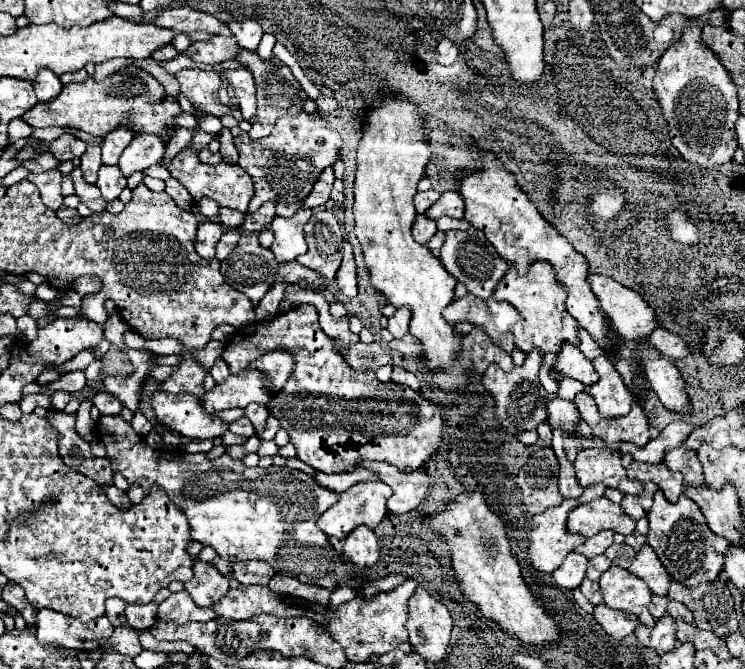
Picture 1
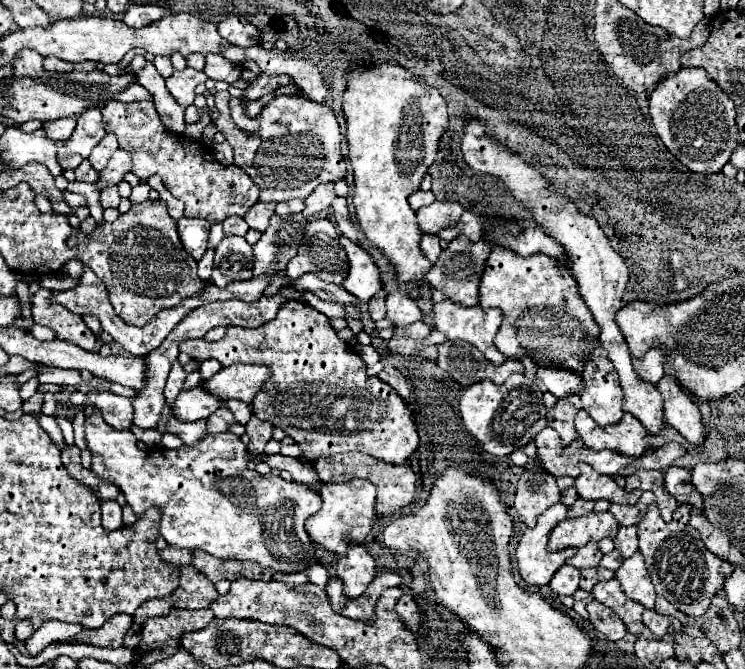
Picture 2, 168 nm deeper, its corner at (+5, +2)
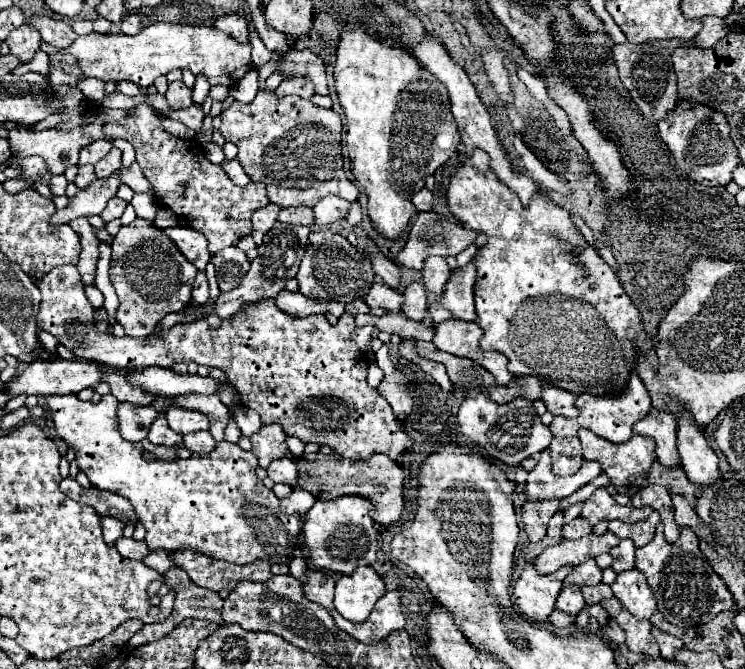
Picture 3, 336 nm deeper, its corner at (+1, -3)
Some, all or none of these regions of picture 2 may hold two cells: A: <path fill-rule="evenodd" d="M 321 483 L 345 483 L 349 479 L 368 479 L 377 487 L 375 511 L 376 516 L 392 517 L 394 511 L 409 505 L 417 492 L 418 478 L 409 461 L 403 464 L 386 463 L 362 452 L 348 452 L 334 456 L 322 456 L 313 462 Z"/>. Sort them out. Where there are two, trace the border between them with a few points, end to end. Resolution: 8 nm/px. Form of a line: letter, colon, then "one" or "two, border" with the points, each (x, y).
A: one

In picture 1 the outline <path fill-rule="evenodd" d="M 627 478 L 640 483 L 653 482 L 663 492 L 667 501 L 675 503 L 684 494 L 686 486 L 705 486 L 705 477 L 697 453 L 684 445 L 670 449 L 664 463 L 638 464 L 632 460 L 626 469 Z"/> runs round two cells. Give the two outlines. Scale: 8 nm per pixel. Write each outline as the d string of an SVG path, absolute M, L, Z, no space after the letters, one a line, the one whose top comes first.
M684 445L670 449L665 456L664 464L670 471L681 473L686 486L700 488L706 485L697 453L686 449Z
M632 460L626 469L627 478L640 483L653 482L658 490L663 492L667 501L675 503L680 495L684 494L686 484L679 472L670 471L667 465L660 464L638 464Z

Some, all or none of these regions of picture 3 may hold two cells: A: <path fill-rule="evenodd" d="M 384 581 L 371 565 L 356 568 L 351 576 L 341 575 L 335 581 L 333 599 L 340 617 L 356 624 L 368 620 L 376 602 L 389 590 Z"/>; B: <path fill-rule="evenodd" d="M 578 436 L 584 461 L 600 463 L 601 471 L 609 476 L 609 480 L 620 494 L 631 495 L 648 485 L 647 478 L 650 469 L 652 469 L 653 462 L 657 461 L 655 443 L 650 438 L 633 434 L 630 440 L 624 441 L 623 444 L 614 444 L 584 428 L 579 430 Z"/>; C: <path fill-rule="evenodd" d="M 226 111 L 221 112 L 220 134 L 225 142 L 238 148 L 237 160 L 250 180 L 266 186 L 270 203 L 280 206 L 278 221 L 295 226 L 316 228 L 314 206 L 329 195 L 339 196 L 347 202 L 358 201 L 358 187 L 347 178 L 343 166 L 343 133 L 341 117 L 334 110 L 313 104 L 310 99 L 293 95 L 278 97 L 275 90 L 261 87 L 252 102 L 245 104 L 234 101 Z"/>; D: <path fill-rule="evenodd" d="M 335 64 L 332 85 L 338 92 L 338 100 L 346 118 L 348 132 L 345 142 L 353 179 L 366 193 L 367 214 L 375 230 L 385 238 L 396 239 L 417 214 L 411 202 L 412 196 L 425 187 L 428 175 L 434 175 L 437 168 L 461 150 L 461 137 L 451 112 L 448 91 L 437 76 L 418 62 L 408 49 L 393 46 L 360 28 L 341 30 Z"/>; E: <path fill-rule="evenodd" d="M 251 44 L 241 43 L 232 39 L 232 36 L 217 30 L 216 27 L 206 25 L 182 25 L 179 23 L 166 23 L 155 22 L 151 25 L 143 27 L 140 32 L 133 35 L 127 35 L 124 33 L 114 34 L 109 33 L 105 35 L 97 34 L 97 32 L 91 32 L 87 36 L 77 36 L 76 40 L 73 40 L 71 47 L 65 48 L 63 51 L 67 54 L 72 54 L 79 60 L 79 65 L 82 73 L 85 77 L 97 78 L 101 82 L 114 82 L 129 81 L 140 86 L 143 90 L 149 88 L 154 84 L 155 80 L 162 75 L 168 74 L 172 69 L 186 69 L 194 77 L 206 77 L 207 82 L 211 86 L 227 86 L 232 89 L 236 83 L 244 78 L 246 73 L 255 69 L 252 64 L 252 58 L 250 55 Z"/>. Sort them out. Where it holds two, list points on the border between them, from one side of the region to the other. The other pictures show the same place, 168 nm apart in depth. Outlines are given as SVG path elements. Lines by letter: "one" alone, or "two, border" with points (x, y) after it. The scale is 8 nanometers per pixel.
A: one
B: one
C: two, border (281, 209), (298, 205), (305, 205), (312, 209)
D: one
E: one

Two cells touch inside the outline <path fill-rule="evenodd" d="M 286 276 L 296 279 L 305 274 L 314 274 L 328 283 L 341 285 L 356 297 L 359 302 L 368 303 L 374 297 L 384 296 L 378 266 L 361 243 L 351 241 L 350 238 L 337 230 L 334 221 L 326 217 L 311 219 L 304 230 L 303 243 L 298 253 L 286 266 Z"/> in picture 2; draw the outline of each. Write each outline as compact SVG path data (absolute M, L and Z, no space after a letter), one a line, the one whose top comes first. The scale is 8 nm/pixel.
M326 217L311 219L304 230L303 243L298 253L286 266L286 276L296 279L305 274L314 274L328 283L341 285L344 276L348 273L349 262L342 244L340 243L341 233L337 230L334 221Z
M341 234L340 243L344 247L349 266L341 284L359 302L368 303L374 297L384 296L378 266L361 243L351 241Z

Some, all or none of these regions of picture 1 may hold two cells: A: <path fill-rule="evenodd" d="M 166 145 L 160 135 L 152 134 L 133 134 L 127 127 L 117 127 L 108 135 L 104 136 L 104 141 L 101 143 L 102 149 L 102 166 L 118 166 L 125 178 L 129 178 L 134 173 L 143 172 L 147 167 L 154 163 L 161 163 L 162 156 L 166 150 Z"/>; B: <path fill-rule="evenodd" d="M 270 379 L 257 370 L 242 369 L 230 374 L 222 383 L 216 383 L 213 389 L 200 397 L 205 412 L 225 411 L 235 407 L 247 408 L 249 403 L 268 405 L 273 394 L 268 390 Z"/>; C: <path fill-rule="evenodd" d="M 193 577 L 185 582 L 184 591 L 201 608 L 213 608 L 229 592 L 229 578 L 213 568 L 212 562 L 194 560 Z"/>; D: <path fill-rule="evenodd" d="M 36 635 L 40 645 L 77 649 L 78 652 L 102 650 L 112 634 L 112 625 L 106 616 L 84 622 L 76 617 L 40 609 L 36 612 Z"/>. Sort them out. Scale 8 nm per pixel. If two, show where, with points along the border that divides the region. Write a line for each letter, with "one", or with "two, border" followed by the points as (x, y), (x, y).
A: two, border (135, 134), (118, 156), (117, 165)
B: one
C: one
D: one

